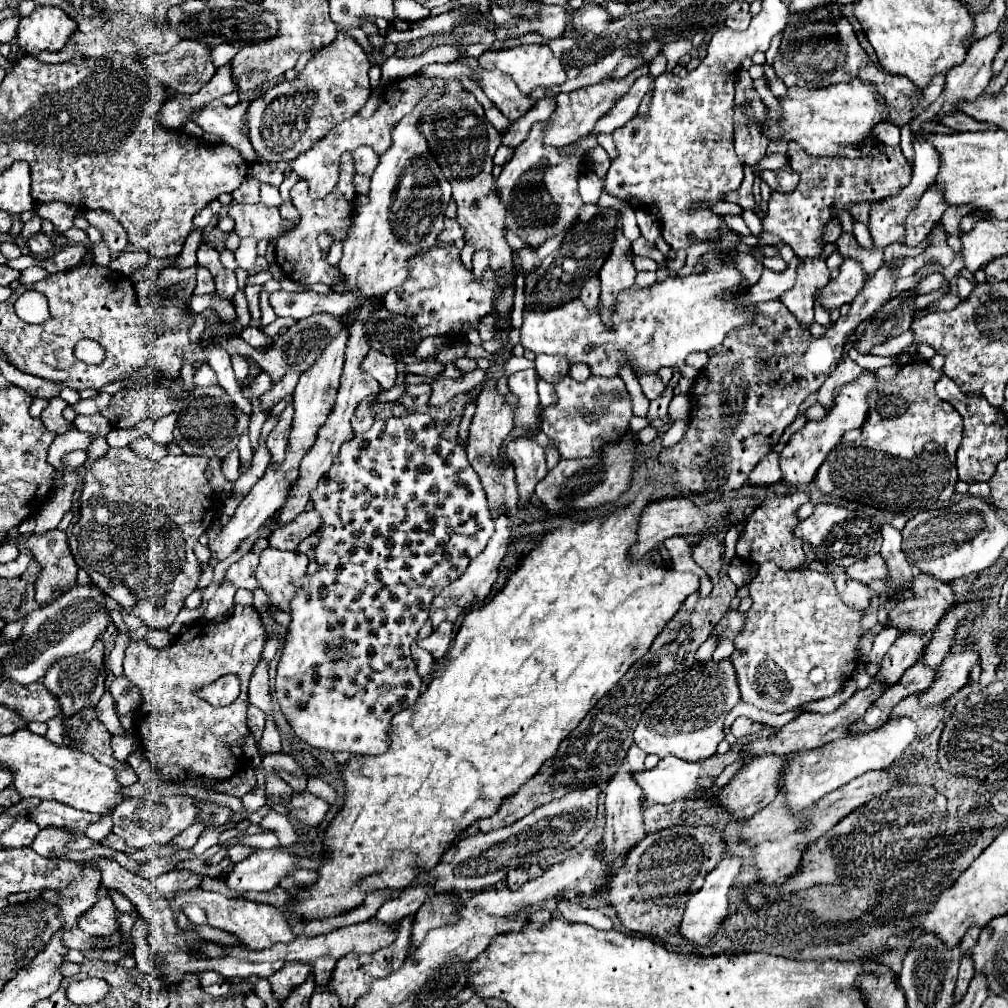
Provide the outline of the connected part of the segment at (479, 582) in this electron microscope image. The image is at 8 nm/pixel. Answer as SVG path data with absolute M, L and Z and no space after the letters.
M502 513L500 517L496 517L496 521L494 521L496 531L494 531L494 535L490 537L486 549L484 549L482 553L478 553L478 555L470 561L468 569L466 569L456 581L452 581L446 589L442 589L442 593L440 593L438 597L434 597L432 607L430 607L430 621L432 621L432 627L434 627L434 629L438 629L438 625L440 625L442 621L452 621L452 623L454 623L460 615L464 615L464 613L470 611L470 609L480 607L480 605L486 601L486 597L490 595L492 585L494 585L494 581L496 581L496 577L498 577L498 565L500 565L500 561L504 559L504 555L508 553L508 545L510 545L510 541L512 541L512 533L510 533L508 525L510 525L510 521L508 521L508 517L506 517L504 513Z

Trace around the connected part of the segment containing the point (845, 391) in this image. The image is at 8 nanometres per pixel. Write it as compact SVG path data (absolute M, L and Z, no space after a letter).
M866 371L864 375L860 375L858 379L842 385L842 391L836 399L836 405L830 409L830 413L822 419L822 421L808 421L800 431L796 431L790 441L786 443L784 451L780 453L780 471L782 471L782 481L788 485L808 485L814 475L816 469L822 465L822 461L826 459L826 455L834 449L834 445L842 439L842 435L850 429L860 429L860 425L866 419L866 397L870 395L870 391L874 389L878 377L872 375L872 371Z

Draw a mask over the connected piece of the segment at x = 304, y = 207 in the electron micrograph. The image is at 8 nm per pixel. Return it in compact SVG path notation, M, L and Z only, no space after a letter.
M344 153L342 155L342 163L340 163L340 181L334 187L334 191L322 199L322 201L312 201L308 197L308 185L306 181L298 181L292 191L290 191L290 199L294 203L294 207L298 209L302 221L298 223L296 229L292 229L290 233L286 233L284 237L278 239L276 243L276 263L280 265L282 273L296 281L296 283L324 283L324 285L334 285L334 281L338 281L340 273L336 267L332 267L326 259L322 259L320 255L320 247L318 247L318 235L324 231L330 231L334 235L334 239L344 239L348 237L348 231L352 227L352 217L354 217L354 199L356 199L356 189L354 189L354 159L352 153Z

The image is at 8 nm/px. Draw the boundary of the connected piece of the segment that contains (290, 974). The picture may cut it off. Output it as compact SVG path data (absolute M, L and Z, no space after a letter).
M288 961L280 969L276 971L268 981L272 985L272 995L282 1003L288 999L288 995L292 993L292 989L296 989L298 985L302 985L311 973L312 965L309 963L300 963L298 961Z

